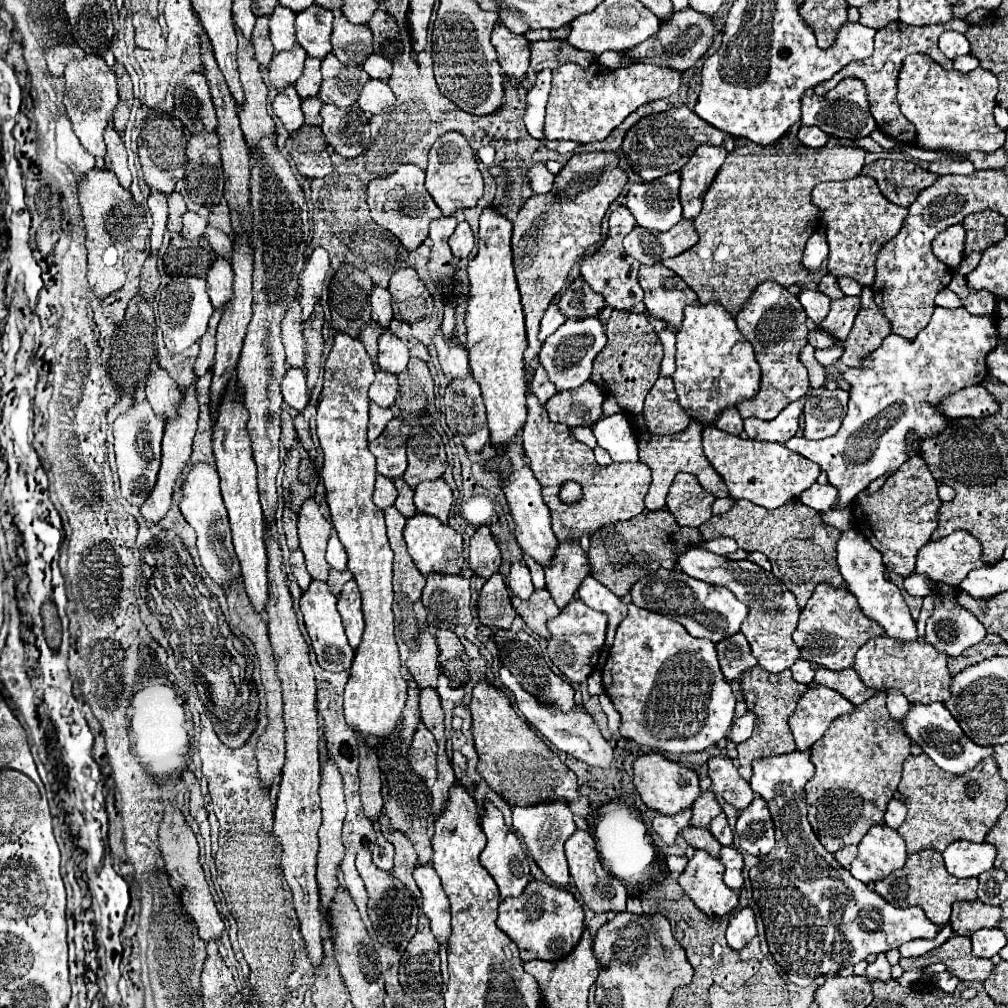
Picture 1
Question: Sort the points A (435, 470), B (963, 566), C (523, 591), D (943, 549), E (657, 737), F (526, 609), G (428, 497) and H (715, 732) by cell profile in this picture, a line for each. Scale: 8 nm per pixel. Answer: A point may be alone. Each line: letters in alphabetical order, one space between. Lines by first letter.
A
B D
C
E H
F
G

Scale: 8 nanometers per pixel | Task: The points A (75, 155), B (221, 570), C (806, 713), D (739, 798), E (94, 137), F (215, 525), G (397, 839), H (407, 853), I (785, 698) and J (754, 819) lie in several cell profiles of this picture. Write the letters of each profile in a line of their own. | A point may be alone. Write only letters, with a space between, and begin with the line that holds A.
A
B F
C
D
E
G H
I
J

